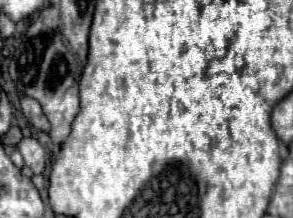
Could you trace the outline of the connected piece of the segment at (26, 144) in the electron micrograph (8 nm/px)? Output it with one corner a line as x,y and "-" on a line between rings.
23,138
19,142
19,152
23,154
25,164
33,170
33,174
43,174
45,172
45,150
35,138

